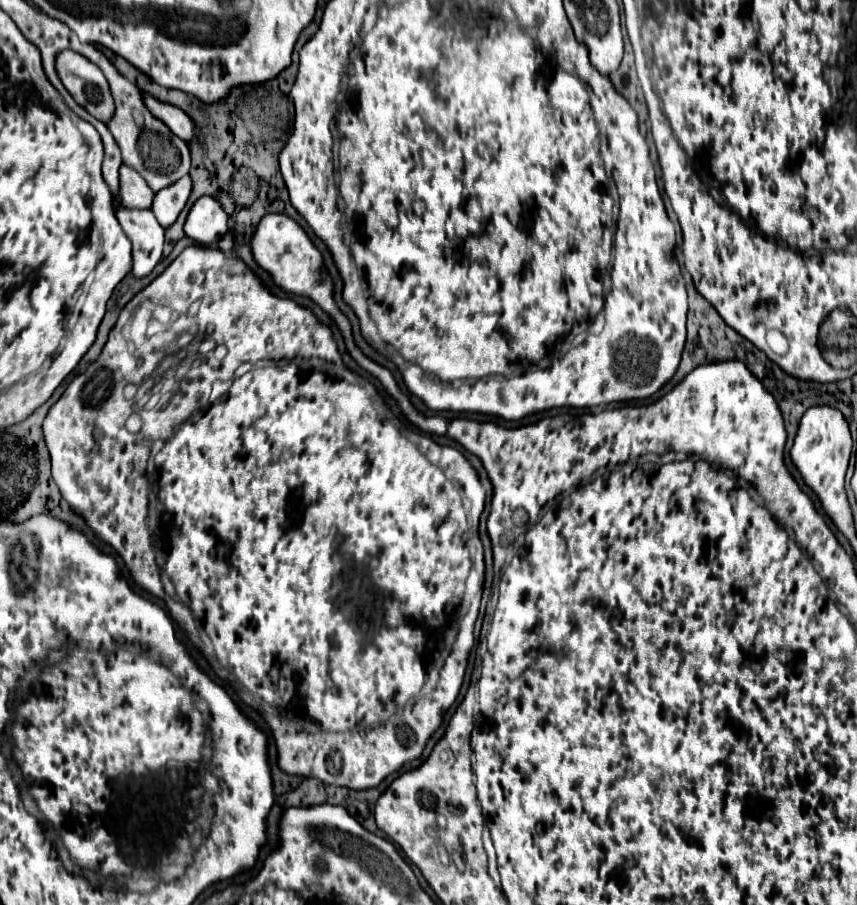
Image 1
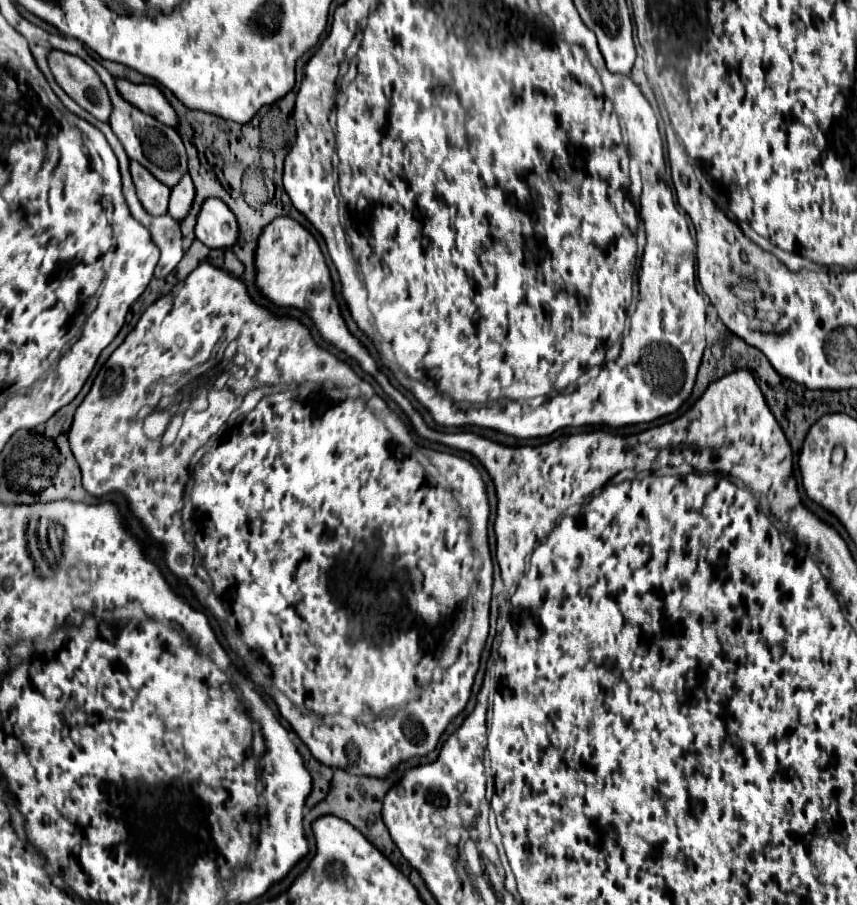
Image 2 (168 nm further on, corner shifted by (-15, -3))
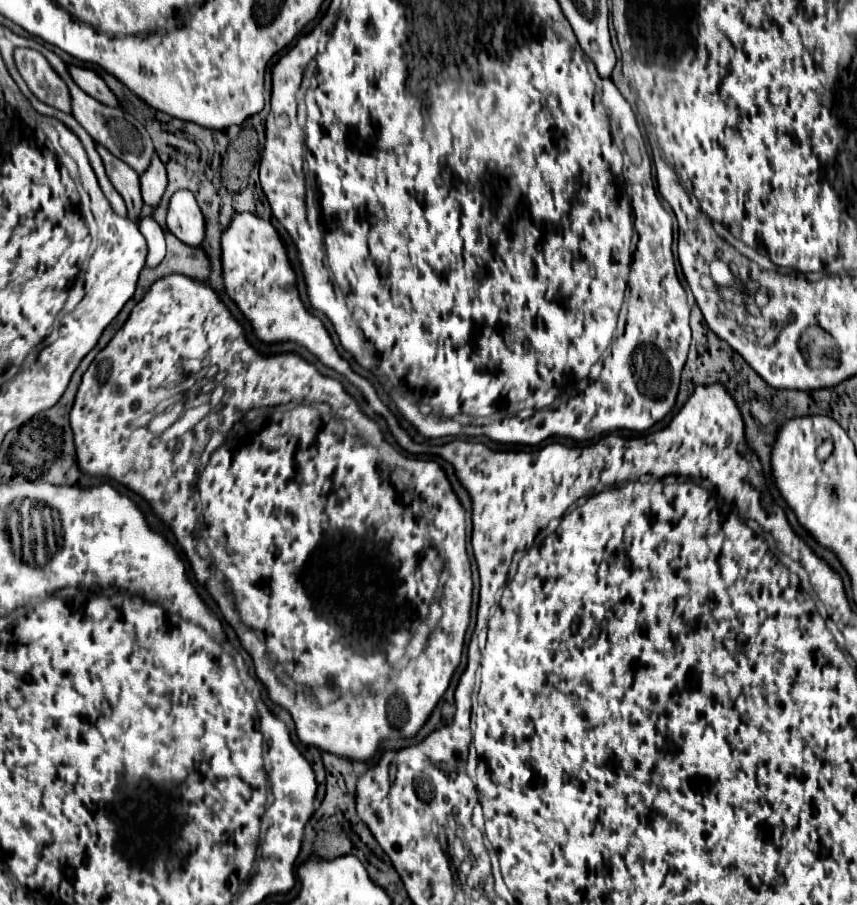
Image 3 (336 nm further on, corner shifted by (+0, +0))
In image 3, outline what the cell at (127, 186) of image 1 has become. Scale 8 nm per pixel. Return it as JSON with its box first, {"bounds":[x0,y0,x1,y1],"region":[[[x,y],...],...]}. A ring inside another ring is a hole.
{"bounds":[97,146,143,222],"region":[[[97,146],[97,152],[101,152],[101,158],[105,160],[105,170],[109,172],[109,178],[117,192],[123,196],[127,204],[127,218],[131,222],[139,222],[141,218],[141,208],[143,208],[143,198],[141,198],[141,182],[137,172],[133,172],[123,160],[117,160],[107,148]]]}

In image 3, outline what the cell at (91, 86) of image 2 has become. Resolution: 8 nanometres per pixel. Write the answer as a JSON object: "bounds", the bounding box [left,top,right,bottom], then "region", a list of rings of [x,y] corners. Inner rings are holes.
{"bounds":[15,48,71,112],"region":[[[17,48],[15,62],[17,62],[21,76],[29,84],[31,92],[35,92],[39,100],[63,112],[71,112],[69,88],[61,80],[61,76],[51,68],[51,64],[41,52],[33,48]]]}

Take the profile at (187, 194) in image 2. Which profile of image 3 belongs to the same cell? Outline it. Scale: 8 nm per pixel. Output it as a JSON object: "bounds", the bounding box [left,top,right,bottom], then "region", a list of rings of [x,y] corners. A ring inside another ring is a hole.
{"bounds":[141,156,167,208],"region":[[[153,156],[153,164],[149,166],[149,172],[145,172],[145,176],[141,176],[143,202],[151,208],[157,208],[165,188],[167,188],[167,168],[159,160],[159,156]]]}

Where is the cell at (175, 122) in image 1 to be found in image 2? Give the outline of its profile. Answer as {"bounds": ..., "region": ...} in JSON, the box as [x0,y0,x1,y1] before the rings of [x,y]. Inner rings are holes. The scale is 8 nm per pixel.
{"bounds":[116,79,178,127],"region":[[[116,79],[116,89],[120,91],[120,97],[140,111],[156,117],[160,123],[168,127],[176,127],[178,119],[170,103],[164,99],[164,95],[154,85],[134,85],[128,79]]]}

